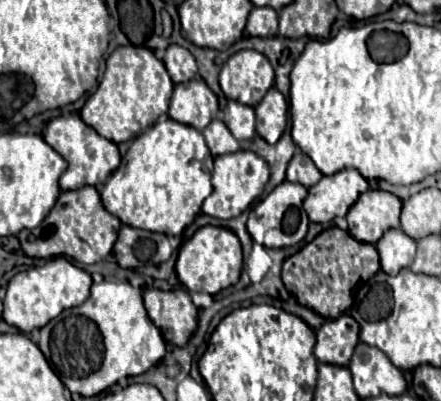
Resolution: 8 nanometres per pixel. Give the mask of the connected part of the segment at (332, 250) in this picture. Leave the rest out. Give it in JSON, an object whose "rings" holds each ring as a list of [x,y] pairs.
{"rings":[[[347,214],[337,216],[333,221],[337,221],[335,228],[323,230],[313,242],[289,256],[281,270],[283,284],[297,298],[297,302],[313,308],[323,318],[337,318],[349,310],[355,290],[379,272],[379,254],[375,246],[369,242],[359,242],[349,234]]]}

